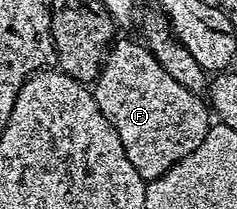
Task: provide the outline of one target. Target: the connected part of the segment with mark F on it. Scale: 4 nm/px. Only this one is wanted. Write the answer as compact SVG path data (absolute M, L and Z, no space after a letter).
M117 39L104 58L92 88L98 110L118 130L126 158L146 182L166 174L175 163L198 149L210 127L210 108L201 97L174 81L143 43Z

